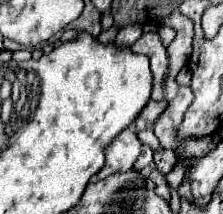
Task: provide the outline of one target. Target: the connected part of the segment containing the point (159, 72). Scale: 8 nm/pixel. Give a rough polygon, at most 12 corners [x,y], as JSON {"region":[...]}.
{"region":[[147,31],[131,47],[151,59],[151,99],[165,99],[169,53],[159,33]]}

